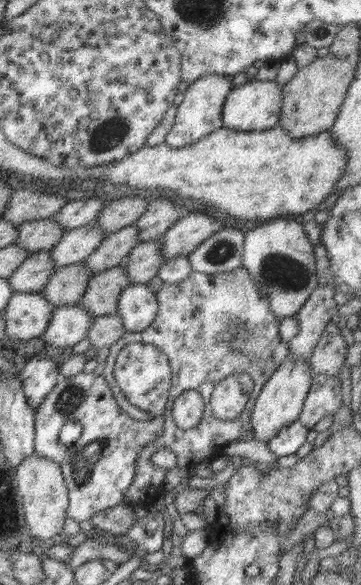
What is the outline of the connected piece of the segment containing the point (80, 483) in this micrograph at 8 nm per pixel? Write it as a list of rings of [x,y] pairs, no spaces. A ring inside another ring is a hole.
[[[80,372],[74,377],[60,377],[58,383],[48,397],[35,409],[34,449],[43,458],[51,459],[60,466],[68,490],[69,506],[67,517],[80,521],[91,519],[93,515],[122,503],[124,494],[132,485],[135,476],[136,458],[142,448],[161,435],[164,429],[162,416],[155,416],[148,421],[140,421],[124,413],[114,400],[110,387],[104,377],[93,373]],[[76,423],[82,427],[77,442],[65,445],[60,441],[60,431],[68,425]]]

